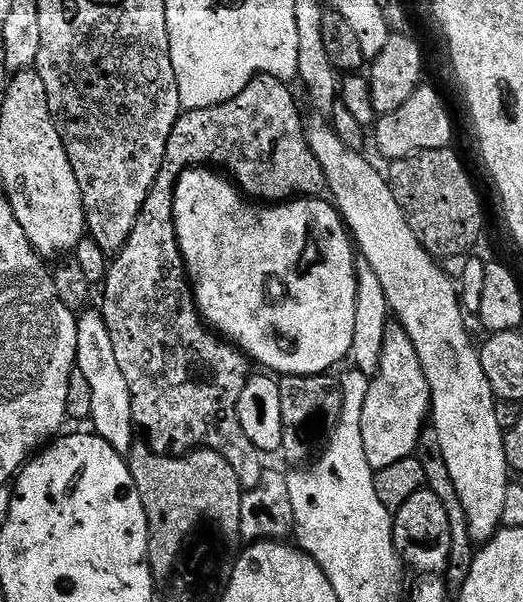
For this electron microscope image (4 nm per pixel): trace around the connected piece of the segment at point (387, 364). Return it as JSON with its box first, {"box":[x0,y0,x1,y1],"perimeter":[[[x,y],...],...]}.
{"box":[360,324,430,472],"perimeter":[[[391,324],[384,332],[380,368],[370,379],[360,423],[365,455],[375,472],[388,468],[388,464],[396,464],[396,460],[409,458],[417,451],[420,436],[428,426],[429,414],[430,389],[416,356],[416,348],[403,326]]]}

